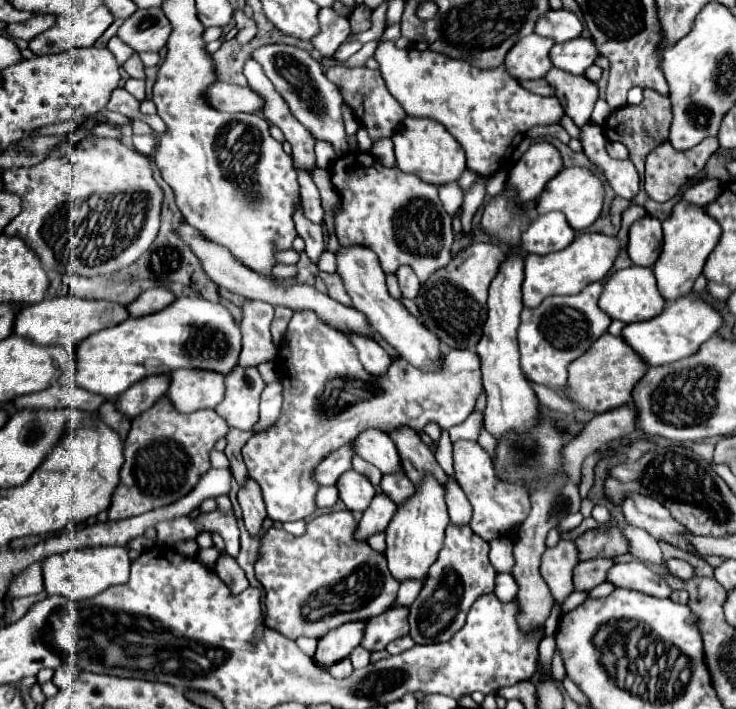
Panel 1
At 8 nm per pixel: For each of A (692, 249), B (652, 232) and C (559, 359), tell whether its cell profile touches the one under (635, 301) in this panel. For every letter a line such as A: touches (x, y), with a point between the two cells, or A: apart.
A: touches (657, 287)
B: touches (642, 266)
C: touches (599, 307)

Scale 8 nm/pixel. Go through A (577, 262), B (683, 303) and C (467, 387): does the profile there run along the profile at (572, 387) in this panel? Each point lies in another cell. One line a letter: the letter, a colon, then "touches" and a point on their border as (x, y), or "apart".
A: apart
B: touches (634, 351)
C: apart

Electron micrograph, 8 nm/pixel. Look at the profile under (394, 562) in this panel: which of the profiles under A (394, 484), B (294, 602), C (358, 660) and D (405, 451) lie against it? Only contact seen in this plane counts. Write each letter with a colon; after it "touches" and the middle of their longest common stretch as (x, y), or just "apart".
A: touches (408, 496)
B: touches (389, 569)
C: apart
D: touches (433, 476)

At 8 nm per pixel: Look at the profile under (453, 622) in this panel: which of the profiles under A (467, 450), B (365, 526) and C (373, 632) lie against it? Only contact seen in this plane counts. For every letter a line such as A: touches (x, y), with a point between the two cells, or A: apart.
A: touches (477, 534)
B: apart
C: touches (408, 620)

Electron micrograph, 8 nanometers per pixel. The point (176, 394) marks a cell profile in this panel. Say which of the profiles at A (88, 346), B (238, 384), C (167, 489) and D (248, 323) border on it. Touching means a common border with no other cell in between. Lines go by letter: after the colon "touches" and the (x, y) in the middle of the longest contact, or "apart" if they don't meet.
A: touches (199, 368)
B: touches (224, 392)
C: touches (185, 412)
D: apart

